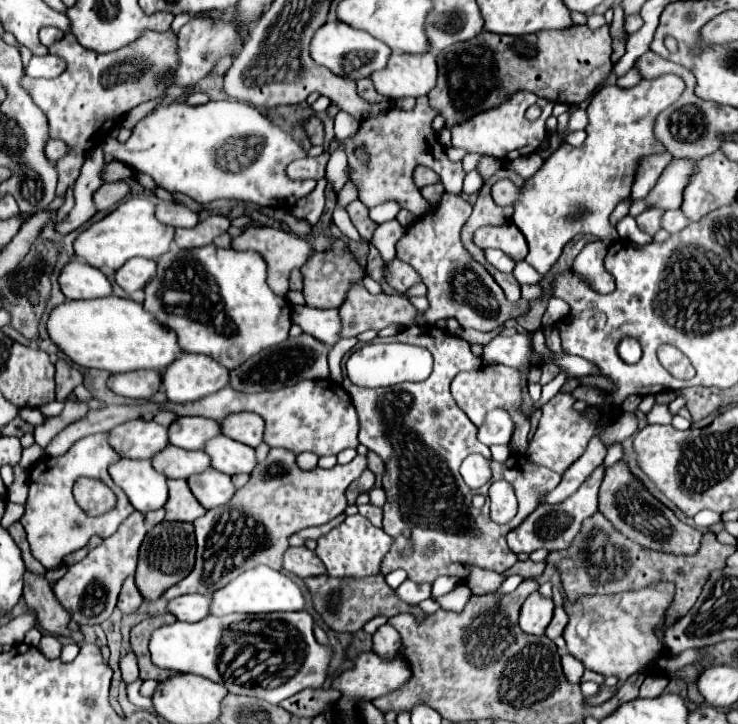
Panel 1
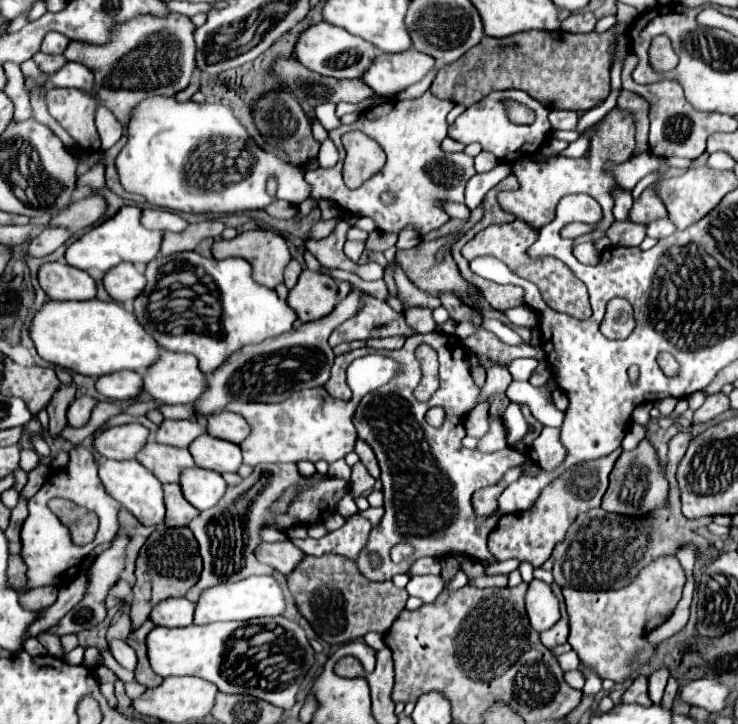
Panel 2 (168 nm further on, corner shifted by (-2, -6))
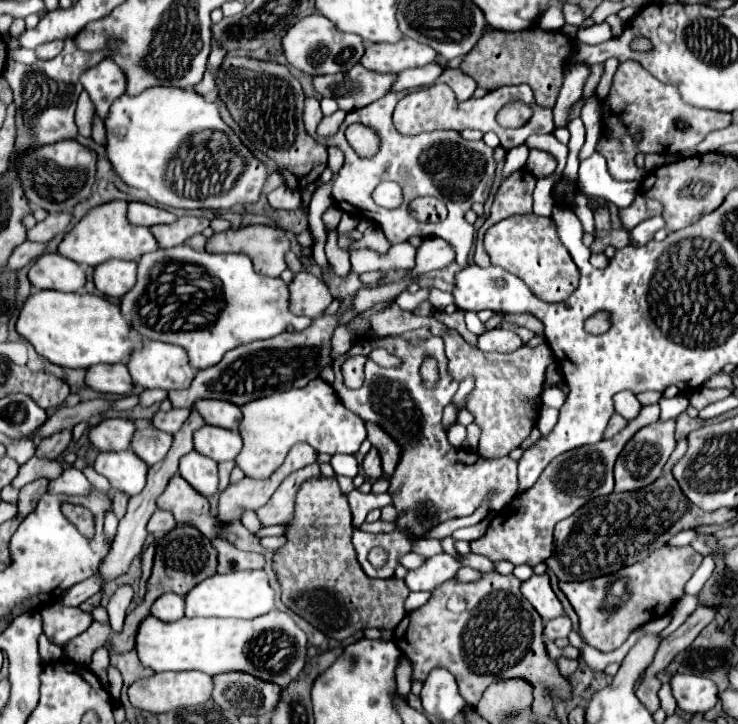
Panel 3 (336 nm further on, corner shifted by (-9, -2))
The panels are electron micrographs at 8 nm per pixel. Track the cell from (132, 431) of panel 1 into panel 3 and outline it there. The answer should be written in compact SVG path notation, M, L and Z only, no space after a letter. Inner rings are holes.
M108 417L88 429L88 439L98 451L122 451L130 447L134 423L120 417Z

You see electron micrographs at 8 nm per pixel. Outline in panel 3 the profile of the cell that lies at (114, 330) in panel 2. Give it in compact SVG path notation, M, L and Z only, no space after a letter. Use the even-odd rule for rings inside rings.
M34 291L20 309L16 331L40 357L70 369L88 369L98 363L126 363L130 353L140 347L138 341L130 341L130 325L122 317L120 307L90 293Z

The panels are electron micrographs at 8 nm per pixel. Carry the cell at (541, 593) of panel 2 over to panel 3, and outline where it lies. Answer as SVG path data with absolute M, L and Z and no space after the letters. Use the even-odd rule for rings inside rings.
M532 575L530 579L526 579L522 585L520 585L520 591L522 595L532 603L532 607L540 613L540 617L544 621L550 621L554 617L560 617L564 615L564 609L562 609L562 603L558 601L556 593L552 591L550 587L550 579L548 575Z

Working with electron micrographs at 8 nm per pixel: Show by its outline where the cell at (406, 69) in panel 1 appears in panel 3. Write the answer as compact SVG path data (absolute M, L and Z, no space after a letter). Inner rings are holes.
M408 37L398 43L370 43L366 45L360 63L378 73L400 73L412 67L424 67L436 59L436 51L428 45L420 45Z

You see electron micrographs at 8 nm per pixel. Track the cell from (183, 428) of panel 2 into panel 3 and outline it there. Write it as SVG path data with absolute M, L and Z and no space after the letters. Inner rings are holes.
M172 409L168 413L156 411L152 417L152 423L156 429L166 431L166 433L176 433L176 429L182 427L182 423L188 419L188 409Z

